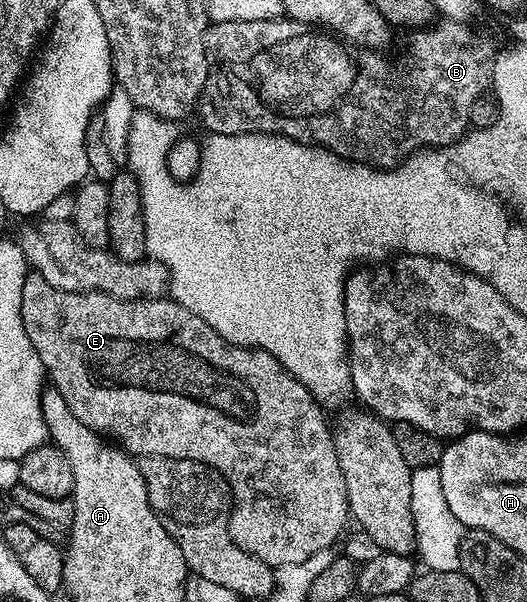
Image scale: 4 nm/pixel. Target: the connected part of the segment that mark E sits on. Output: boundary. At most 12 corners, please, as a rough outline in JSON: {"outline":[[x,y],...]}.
{"outline":[[25,274],[79,423],[198,461],[276,567],[350,524],[333,429],[178,301]]}

